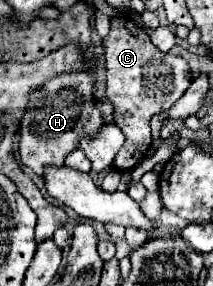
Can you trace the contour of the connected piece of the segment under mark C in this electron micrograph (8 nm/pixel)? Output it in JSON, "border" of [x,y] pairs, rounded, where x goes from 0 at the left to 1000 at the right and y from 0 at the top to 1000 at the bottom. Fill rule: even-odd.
{"border":[[[535,63],[516,77],[516,119],[488,140],[498,175],[498,336],[535,364],[535,406],[573,448],[592,497],[535,552],[535,580],[582,601],[620,594],[695,531],[714,503],[704,413],[751,392],[789,392],[808,364],[854,343],[901,287],[883,217],[854,196],[808,196],[742,175],[704,126],[638,91],[610,63]]]}

